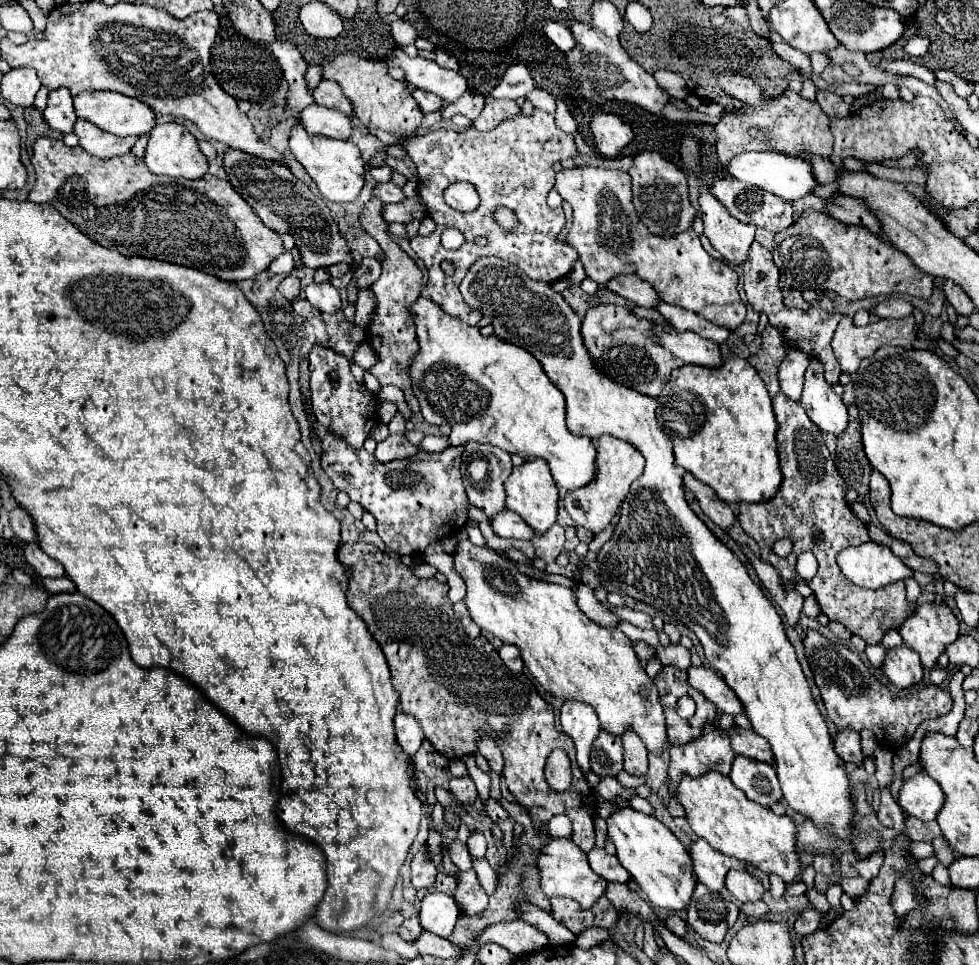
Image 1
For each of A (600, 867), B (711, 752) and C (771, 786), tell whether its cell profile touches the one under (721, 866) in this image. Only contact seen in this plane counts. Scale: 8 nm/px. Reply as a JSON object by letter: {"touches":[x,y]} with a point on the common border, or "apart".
{"A":"apart","B":"apart","C":"apart"}

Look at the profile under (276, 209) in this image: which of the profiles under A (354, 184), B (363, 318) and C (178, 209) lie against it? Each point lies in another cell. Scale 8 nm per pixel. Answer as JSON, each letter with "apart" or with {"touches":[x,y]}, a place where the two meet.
{"A":{"touches":[319,190]},"B":"apart","C":{"touches":[251,208]}}

